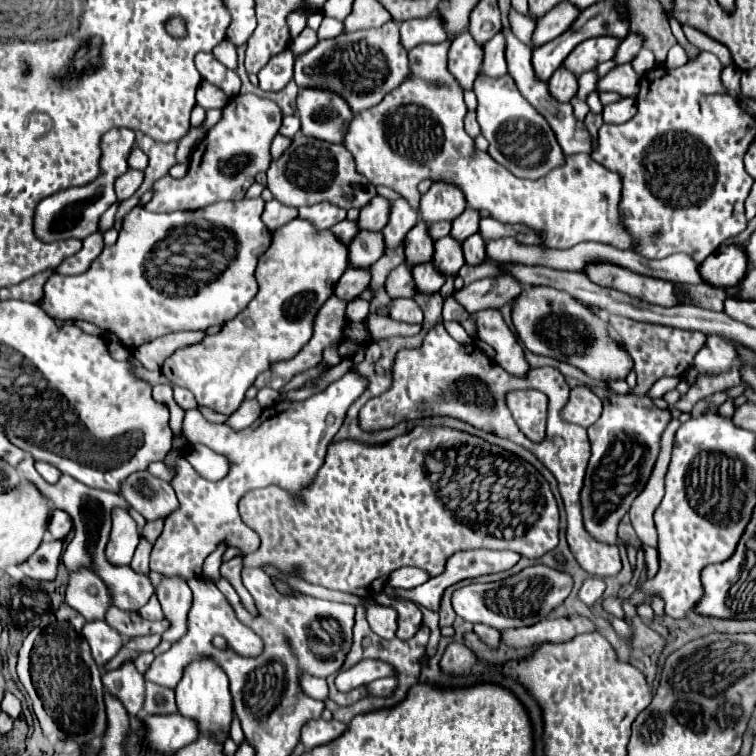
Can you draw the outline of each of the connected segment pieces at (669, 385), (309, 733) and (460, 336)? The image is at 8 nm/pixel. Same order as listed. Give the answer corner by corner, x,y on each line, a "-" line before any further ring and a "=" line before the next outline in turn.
661,378
653,384
651,390
649,390
649,396
651,398
661,398
665,392
673,390
677,384
679,384
679,378
=
323,718
311,720
301,730
301,742
305,744
307,750
313,750
317,746
337,740
337,736
341,736
345,730
347,730
347,724
341,724
337,720
331,720
331,722
325,722
=
445,322
445,328
447,328
447,332
449,332
455,340
461,340
463,344
473,342
473,338
465,332
465,328
463,328
459,322

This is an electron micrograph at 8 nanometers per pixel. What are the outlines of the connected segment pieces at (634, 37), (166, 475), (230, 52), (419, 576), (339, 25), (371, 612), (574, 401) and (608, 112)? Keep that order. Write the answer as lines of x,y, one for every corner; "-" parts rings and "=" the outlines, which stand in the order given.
631,32
631,34
621,42
621,46
619,46
619,50
617,50
617,56
615,56
615,62
617,62
617,64
629,64
629,62
637,56
637,52
641,50
643,42
645,42
645,38
643,38
641,34
=
153,462
153,464
149,464
149,474
151,474
151,476
157,476
159,480
171,482
175,472
173,472
173,468
169,468
169,464
165,464
165,462
=
223,40
215,50
213,50
215,58
225,64
227,68
235,68
237,66
237,54
235,54
235,46
229,40
=
399,568
395,572
391,572
391,576
387,578
387,584
391,588
403,588
403,590
411,590
411,588
417,588
421,586
425,580
429,578
429,574
421,572
421,568
=
323,18
323,22
321,22
321,26
319,26
319,30
317,30
317,34
319,34
319,38
323,40
323,38
333,38
333,36
339,36
343,32
343,22
341,20
335,20
335,18
=
365,604
365,612
367,612
367,622
369,622
371,630
379,638
385,638
385,640
395,638
397,612
393,608
379,606
379,604
=
587,386
571,388
569,400
563,406
561,418
566,422
589,428
601,416
601,400
=
623,98
603,108
603,120
607,124
623,124
629,120
629,116
633,116
633,112
637,112
635,98

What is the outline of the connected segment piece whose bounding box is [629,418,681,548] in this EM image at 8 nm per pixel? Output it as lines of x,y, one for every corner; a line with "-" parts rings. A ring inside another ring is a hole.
672,418
669,428
663,432
661,456
657,458
657,464
653,468
653,476
649,478
649,484
637,496
637,500
631,504
631,510
629,510
631,524
633,524
639,540
651,548
657,548
657,532
655,532
655,524
653,524
653,512
657,510
657,506
665,494
663,478
665,478
665,472
667,472
667,466
671,460
671,448
673,448
675,432
679,426
681,426
681,422

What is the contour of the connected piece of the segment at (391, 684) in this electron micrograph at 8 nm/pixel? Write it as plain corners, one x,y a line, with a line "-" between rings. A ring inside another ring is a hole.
379,678
367,684
367,692
373,696
389,696
395,690
395,686
397,686
395,678

